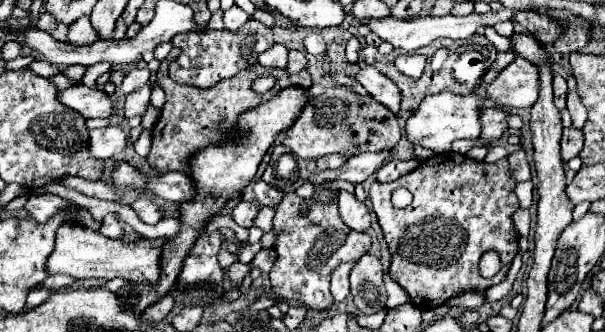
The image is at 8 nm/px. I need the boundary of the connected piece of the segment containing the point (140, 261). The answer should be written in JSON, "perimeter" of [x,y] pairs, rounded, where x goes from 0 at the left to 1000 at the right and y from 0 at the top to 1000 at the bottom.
{"perimeter":[[[106,669],[93,699],[93,735],[86,765],[79,771],[76,819],[79,831],[109,825],[119,837],[159,837],[159,843],[185,843],[205,837],[212,849],[258,849],[264,837],[264,741],[271,723],[225,723],[225,729],[198,729],[169,711],[165,699],[132,681],[126,669]]]}

